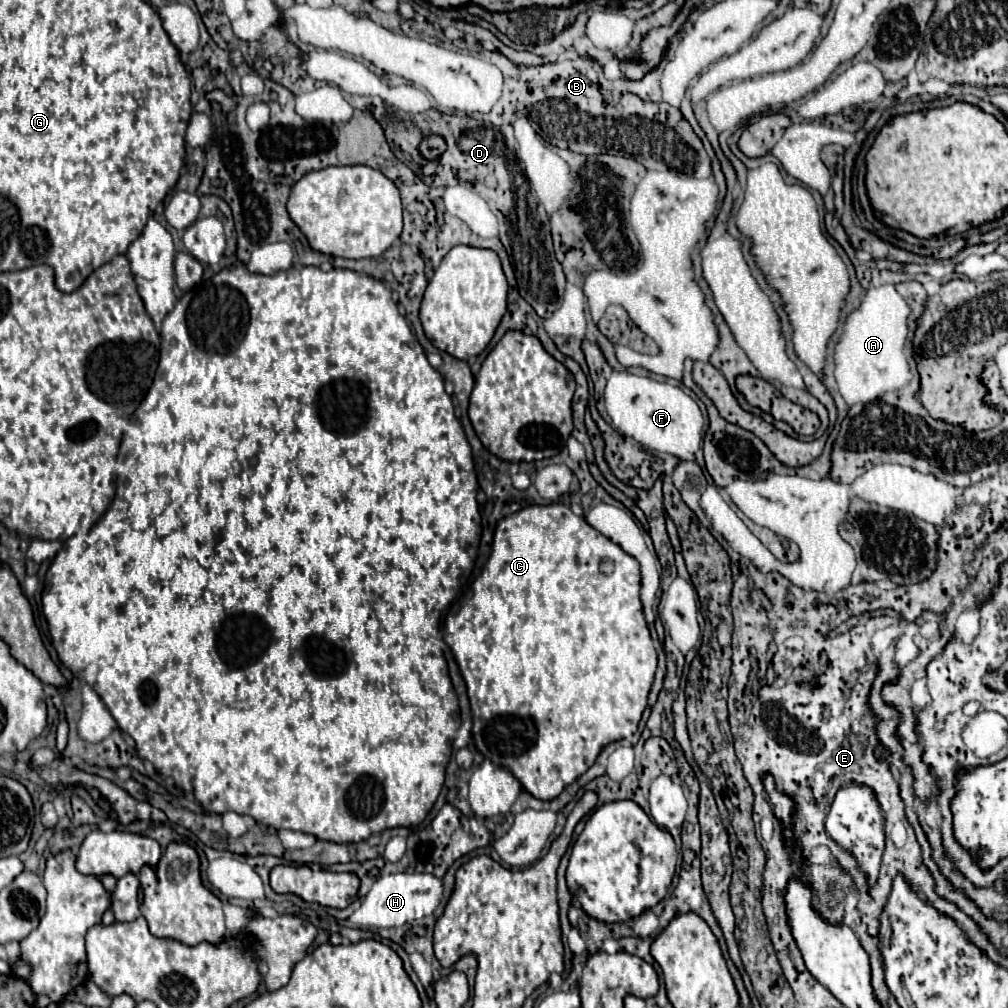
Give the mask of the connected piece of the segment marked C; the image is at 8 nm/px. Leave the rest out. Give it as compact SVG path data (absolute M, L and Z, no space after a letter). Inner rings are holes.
M566 504L548 506L526 506L516 514L500 520L494 532L492 554L482 570L482 574L472 584L472 596L462 600L456 615L446 615L444 620L444 640L452 648L460 672L468 686L470 708L472 708L472 736L478 752L490 758L502 768L508 768L524 786L526 792L540 800L554 800L568 784L582 776L598 758L600 750L622 738L630 738L640 722L646 708L646 698L656 672L656 650L652 646L650 630L646 626L640 602L640 566L636 558L626 554L618 544L610 542L604 534L594 530L582 516L576 516ZM602 560L614 560L614 572L604 574L600 570Z

